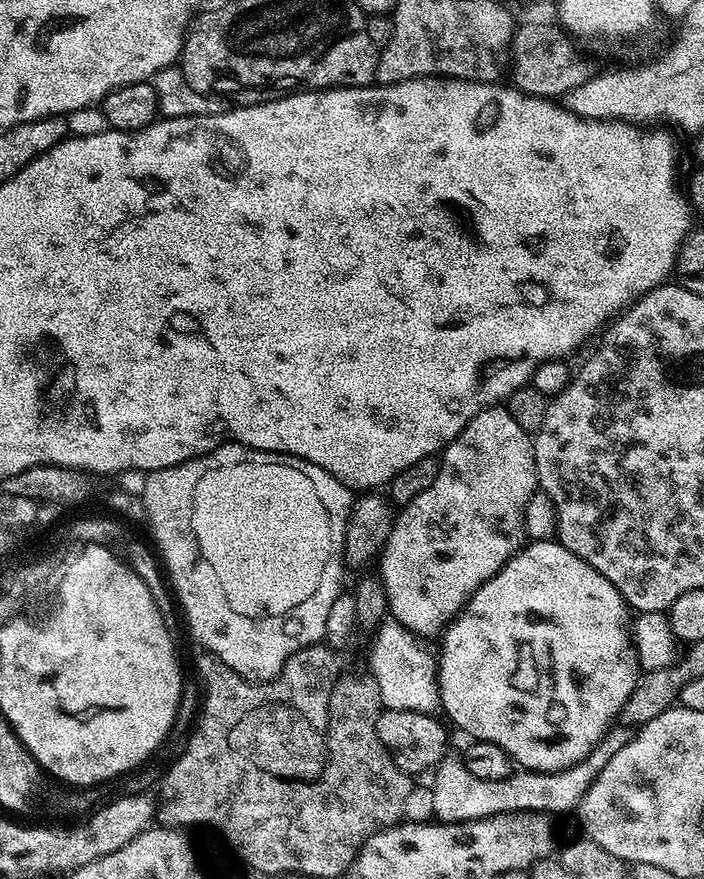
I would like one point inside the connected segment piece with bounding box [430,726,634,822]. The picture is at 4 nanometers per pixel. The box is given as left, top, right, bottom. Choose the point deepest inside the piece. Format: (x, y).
(459, 795)

